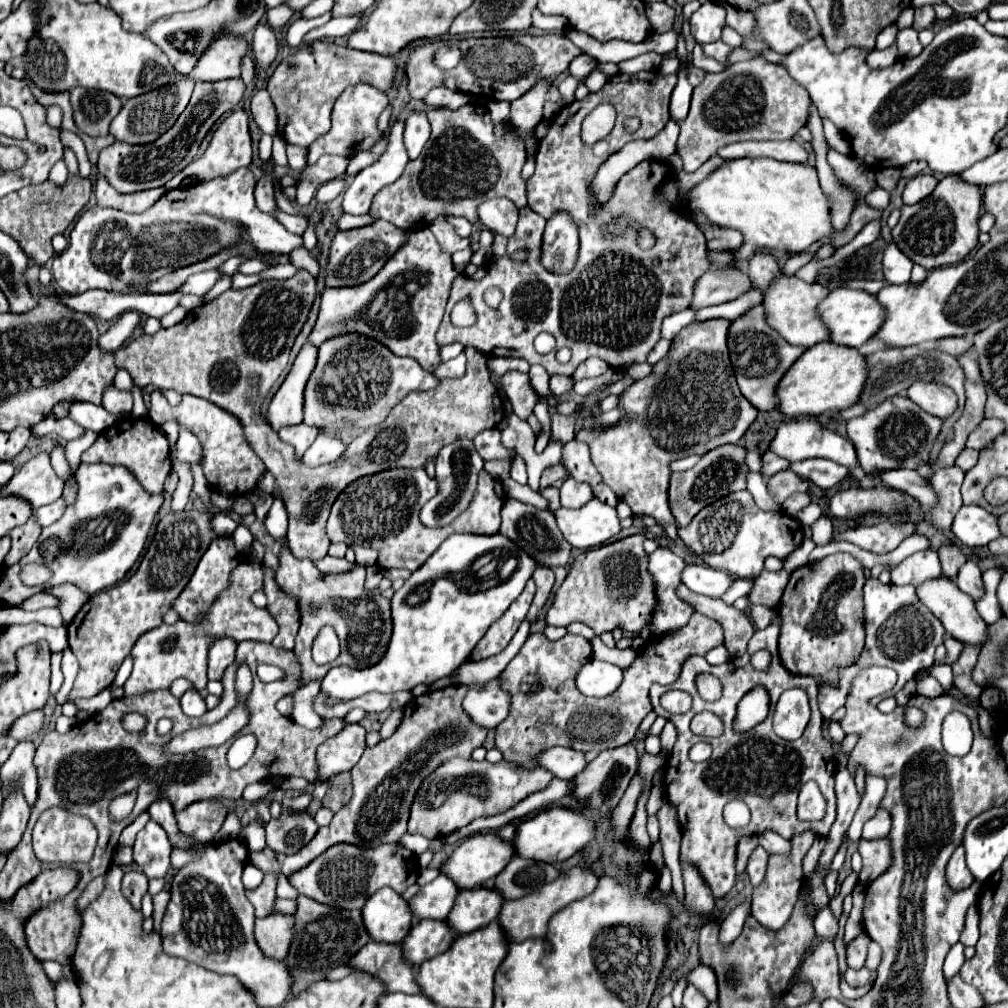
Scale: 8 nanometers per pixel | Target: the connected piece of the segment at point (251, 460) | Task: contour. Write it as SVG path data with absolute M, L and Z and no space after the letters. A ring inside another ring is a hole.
M160 390L152 392L152 408L150 418L156 424L162 424L164 420L178 420L182 426L186 426L190 432L194 432L202 444L202 470L210 484L210 488L218 492L226 492L232 496L242 496L244 492L252 490L258 480L264 476L266 466L256 456L256 452L250 448L250 444L244 440L240 422L228 414L226 410L218 408L216 404L210 404L204 398L196 396L182 396L182 402L174 408L170 408L166 396Z

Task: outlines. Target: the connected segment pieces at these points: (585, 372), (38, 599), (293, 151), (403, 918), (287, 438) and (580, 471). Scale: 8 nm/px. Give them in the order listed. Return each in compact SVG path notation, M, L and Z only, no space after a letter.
M588 358L584 364L580 364L580 368L574 372L572 380L582 380L582 378L596 378L596 376L602 376L610 366L600 360L600 358Z
M38 592L22 604L24 610L40 610L40 608L56 608L56 606L60 606L60 600L48 592Z
M288 144L286 152L288 152L288 164L290 164L290 168L300 172L300 170L306 166L306 150L300 148L300 146L292 146L292 144Z
M382 888L366 900L362 908L362 920L368 928L368 934L376 942L400 944L414 918L400 894L392 892L392 888Z
M298 424L298 426L288 426L288 428L282 428L278 432L280 440L294 446L294 452L296 456L304 456L304 452L308 450L308 446L316 440L316 436L320 434L318 428L312 428L312 426L306 426L306 424Z
M572 440L572 442L564 444L562 458L564 458L568 470L572 472L572 478L574 478L574 480L590 484L590 488L592 488L592 492L594 492L594 498L598 498L600 502L604 502L604 504L608 504L608 506L616 506L616 504L618 504L616 494L604 484L602 476L600 476L598 470L594 468L594 464L592 464L592 460L590 460L588 446L586 446L584 442Z

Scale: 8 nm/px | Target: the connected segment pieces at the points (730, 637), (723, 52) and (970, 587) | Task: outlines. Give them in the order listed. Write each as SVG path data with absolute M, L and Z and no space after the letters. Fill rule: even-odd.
M684 584L678 588L678 596L688 600L696 608L696 612L716 618L724 628L724 646L732 658L742 656L746 652L749 640L752 638L755 627L750 617L745 612L737 611L733 605L727 605L722 600L710 600L710 596L700 596L688 590Z
M712 42L712 44L704 44L702 46L704 48L704 54L706 56L712 56L712 58L716 58L716 60L720 60L720 62L728 62L728 54L732 52L732 48L730 46L726 46L724 42Z
M966 562L960 572L958 572L958 580L956 580L958 588L962 592L966 592L970 598L978 600L984 596L984 582L982 582L982 570L974 564L974 562Z

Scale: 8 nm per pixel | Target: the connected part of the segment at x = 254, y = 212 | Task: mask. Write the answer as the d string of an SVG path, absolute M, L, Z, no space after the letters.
M240 168L226 178L170 190L142 214L100 206L88 208L72 228L68 248L56 254L52 262L54 282L64 294L72 296L90 288L126 294L134 286L134 292L146 292L148 284L160 276L204 260L240 238L264 252L290 254L290 250L302 246L302 238L290 234L272 216L262 214L254 204L254 196L242 194L254 190L254 186L252 170Z

